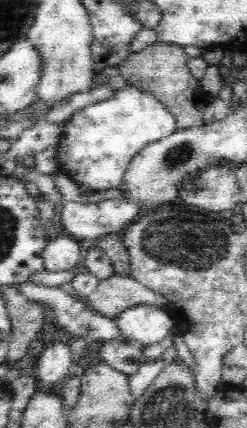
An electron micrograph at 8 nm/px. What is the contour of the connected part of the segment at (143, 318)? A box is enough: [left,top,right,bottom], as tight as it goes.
[115,304,174,349]

